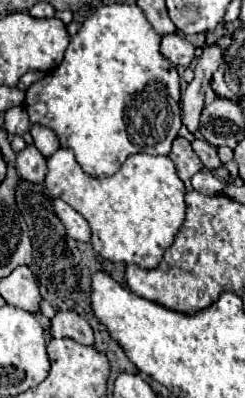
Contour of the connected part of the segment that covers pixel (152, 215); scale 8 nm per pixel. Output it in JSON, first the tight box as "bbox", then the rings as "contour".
{"bbox":[45,147,185,269],"contour":[[[61,147],[53,157],[47,159],[47,167],[49,167],[49,173],[45,177],[45,187],[49,195],[63,199],[87,219],[91,227],[91,245],[97,255],[113,263],[125,263],[125,265],[135,263],[141,269],[155,269],[159,265],[165,249],[175,241],[175,235],[179,233],[185,221],[185,201],[183,201],[185,185],[177,177],[175,165],[171,163],[169,157],[131,155],[115,175],[105,179],[93,179],[83,173],[79,163],[75,161],[73,151]]]}

